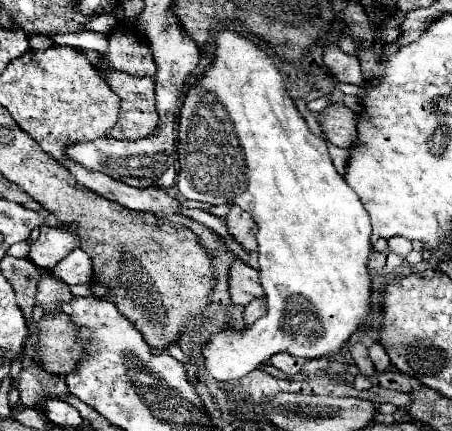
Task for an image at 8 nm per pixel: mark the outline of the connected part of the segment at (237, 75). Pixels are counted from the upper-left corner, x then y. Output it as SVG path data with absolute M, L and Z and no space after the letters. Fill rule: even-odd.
M221 28L215 32L213 36L215 40L215 52L213 52L213 62L207 70L201 72L201 78L187 90L181 112L179 112L179 138L177 138L177 154L179 154L179 174L177 174L177 188L179 192L187 198L187 200L197 200L197 202L205 202L205 204L227 204L233 202L237 206L241 206L243 210L247 210L253 220L259 224L259 232L257 232L257 244L259 244L259 280L263 284L265 290L265 298L267 298L267 316L259 318L257 322L253 322L251 326L245 326L243 330L237 328L229 328L223 332L215 332L211 334L211 338L201 346L201 356L203 356L203 368L205 372L221 382L227 380L239 380L243 378L243 372L251 372L255 370L261 362L269 360L273 354L277 352L289 352L293 356L299 358L323 358L329 356L331 352L339 350L353 332L357 332L365 320L369 318L371 310L369 310L369 298L371 298L371 282L369 282L369 270L367 270L367 256L371 252L371 222L369 222L369 214L363 208L359 196L351 190L351 186L347 186L347 182L343 182L341 174L335 170L329 152L327 152L327 144L325 140L321 140L319 136L315 136L305 118L301 116L301 112L297 110L295 102L291 100L291 96L287 94L285 88L285 80L279 72L279 68L275 66L273 58L267 56L259 46L255 46L253 42L245 40L243 36L239 36L237 32L229 30L229 28Z

